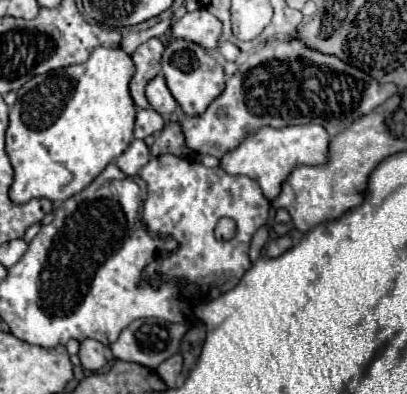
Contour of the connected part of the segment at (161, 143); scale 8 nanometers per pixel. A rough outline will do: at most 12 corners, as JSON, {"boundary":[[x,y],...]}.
{"boundary":[[166,122],[150,150],[192,156],[180,122]]}

